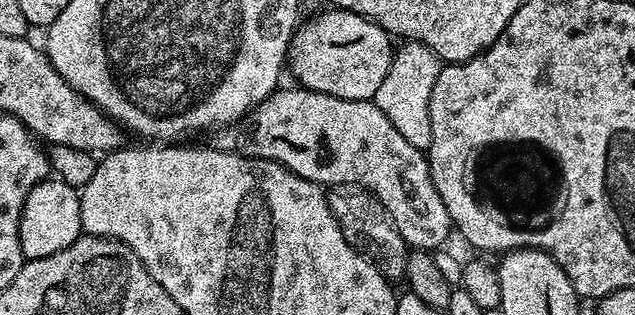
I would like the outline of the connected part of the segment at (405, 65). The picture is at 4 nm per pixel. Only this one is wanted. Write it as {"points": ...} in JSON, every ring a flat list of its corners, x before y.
{"points":[[405,41,397,45,390,70,374,99,376,106,386,112,390,124,394,124,414,148,422,151,427,151,430,144,430,92,434,92,434,80,438,80,441,65,436,54,420,42]]}

